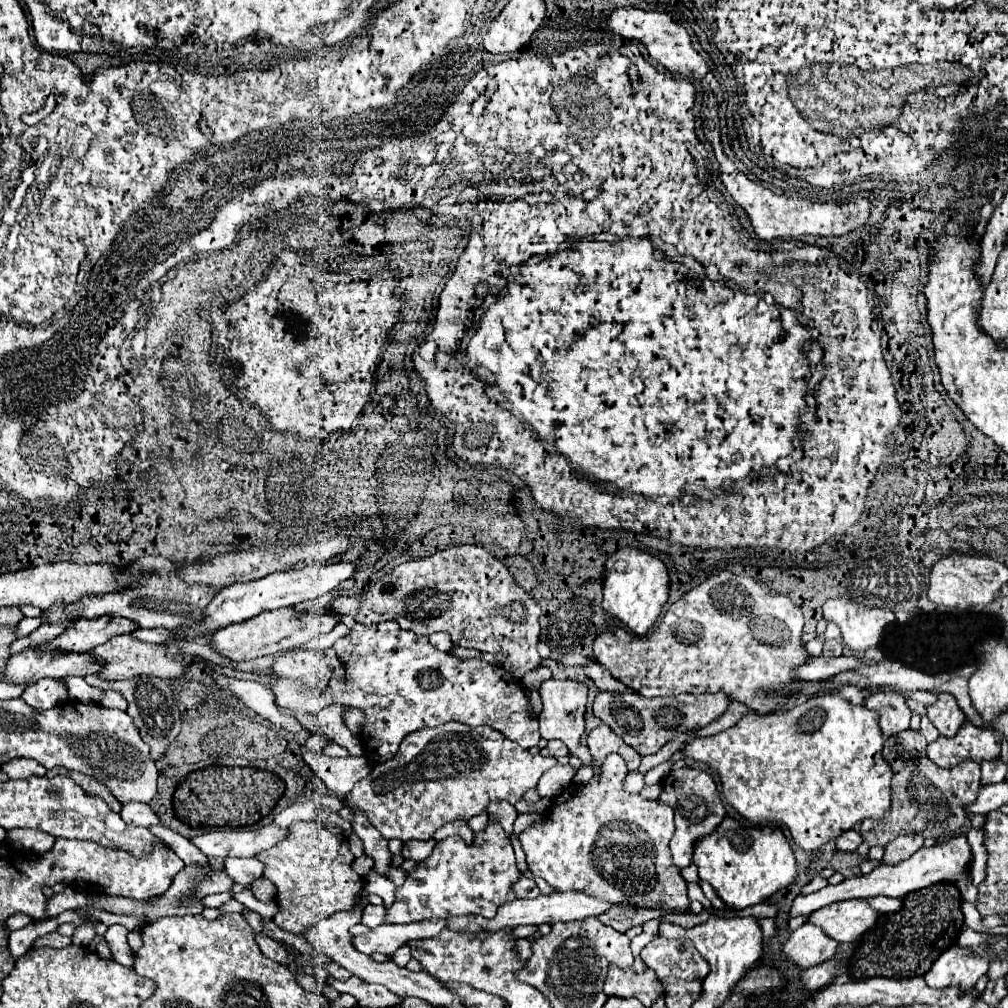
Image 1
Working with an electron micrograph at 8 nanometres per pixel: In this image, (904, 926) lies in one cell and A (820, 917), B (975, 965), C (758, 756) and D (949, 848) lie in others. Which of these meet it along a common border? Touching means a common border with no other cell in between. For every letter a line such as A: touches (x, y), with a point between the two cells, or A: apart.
A: touches (872, 928)
B: touches (937, 957)
C: apart
D: touches (936, 884)

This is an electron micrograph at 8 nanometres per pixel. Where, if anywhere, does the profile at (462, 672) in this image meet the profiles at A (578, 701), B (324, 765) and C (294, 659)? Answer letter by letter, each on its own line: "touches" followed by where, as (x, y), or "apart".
A: touches (538, 728)
B: touches (369, 758)
C: touches (302, 681)

